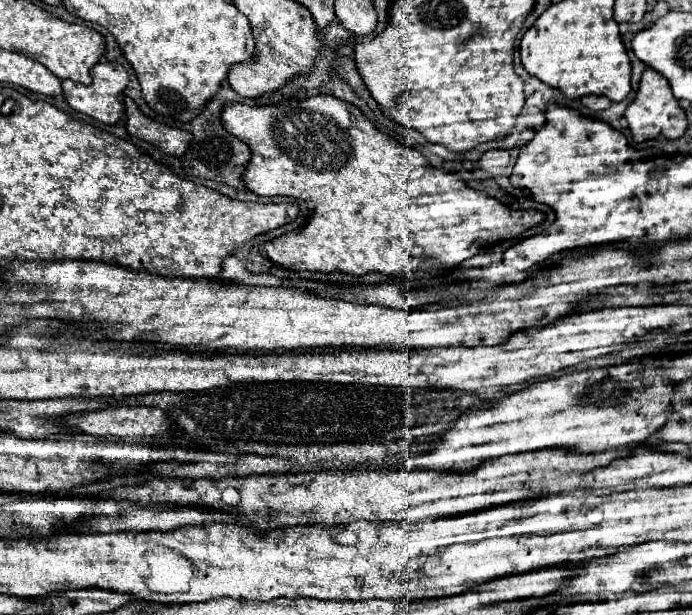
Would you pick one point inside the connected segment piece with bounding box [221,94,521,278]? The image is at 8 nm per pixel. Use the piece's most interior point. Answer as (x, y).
(378, 206)

